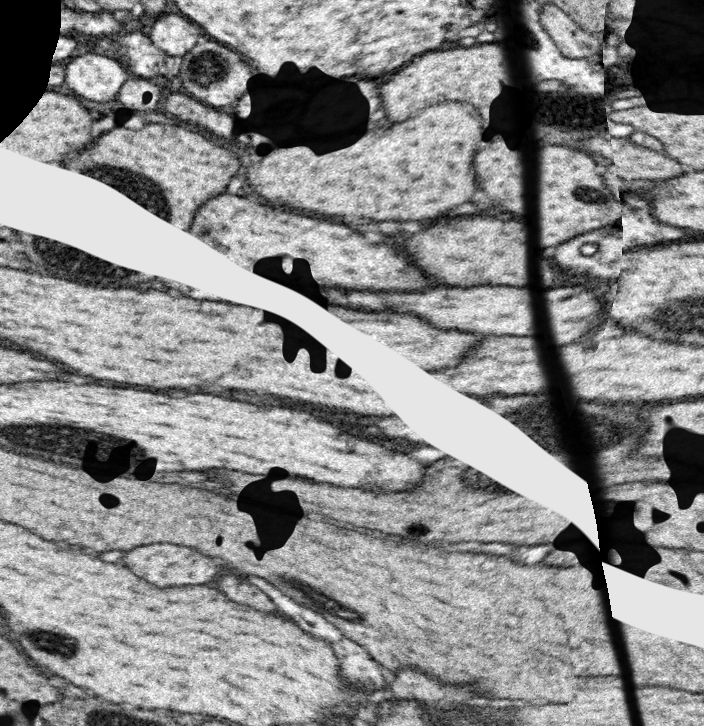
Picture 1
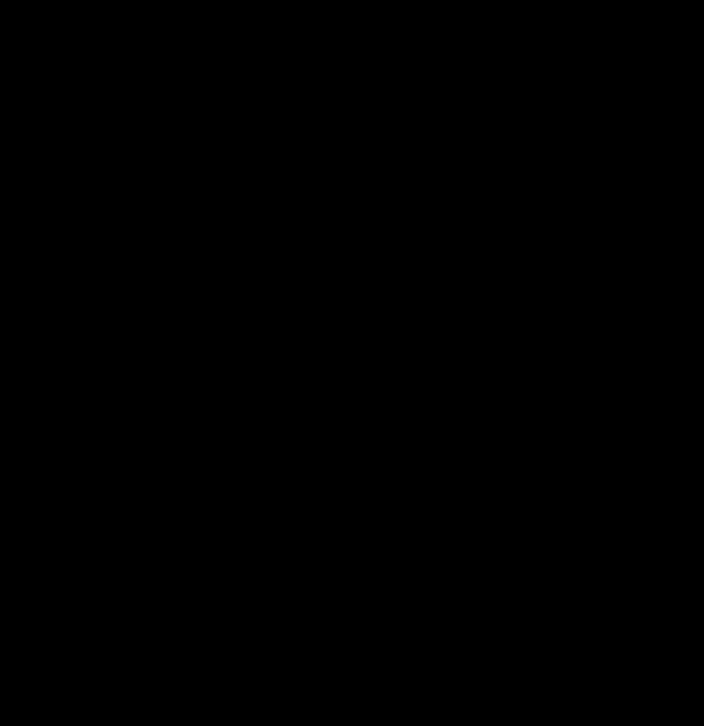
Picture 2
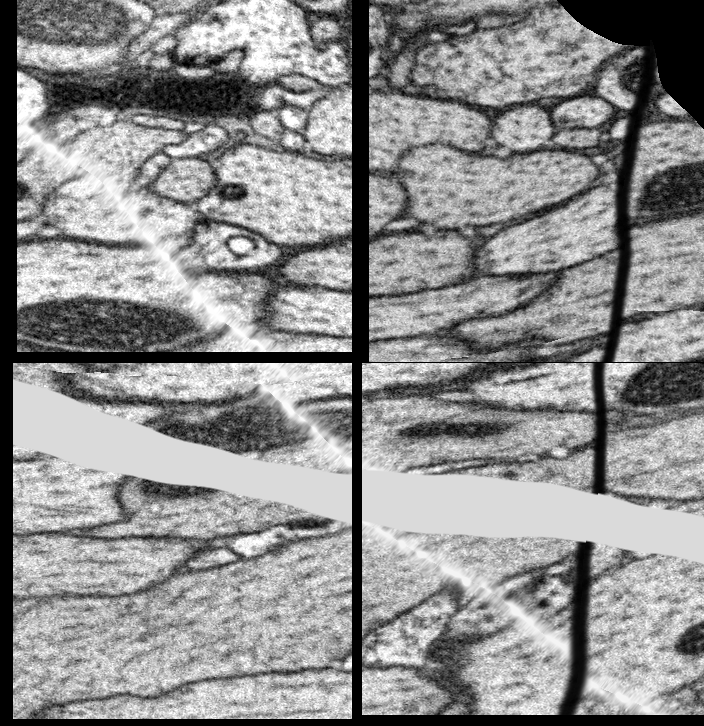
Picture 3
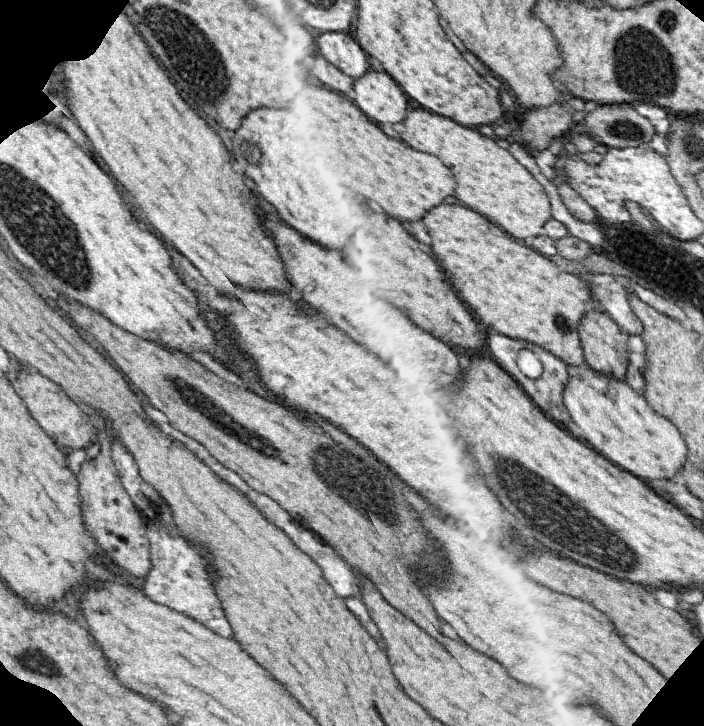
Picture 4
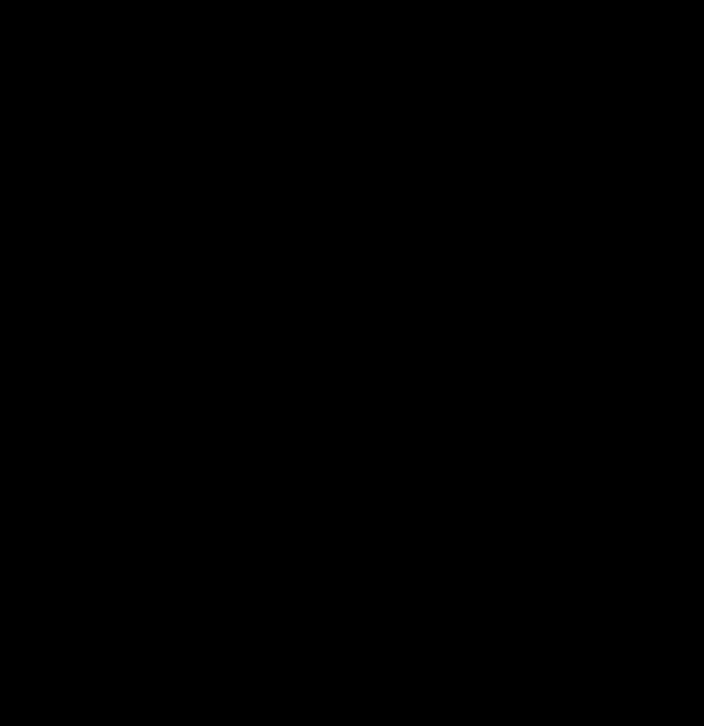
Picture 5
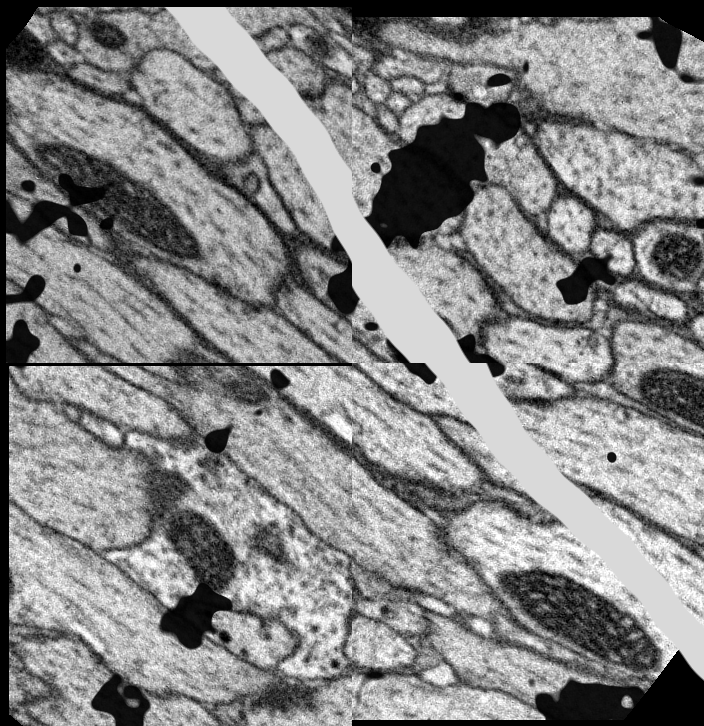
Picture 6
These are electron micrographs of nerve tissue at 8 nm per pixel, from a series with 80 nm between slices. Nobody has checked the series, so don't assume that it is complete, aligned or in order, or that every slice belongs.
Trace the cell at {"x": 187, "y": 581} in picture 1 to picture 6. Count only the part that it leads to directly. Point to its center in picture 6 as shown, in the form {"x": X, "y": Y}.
{"x": 366, "y": 643}

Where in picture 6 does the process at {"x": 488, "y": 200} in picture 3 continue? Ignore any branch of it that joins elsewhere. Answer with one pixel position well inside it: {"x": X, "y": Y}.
{"x": 543, "y": 281}

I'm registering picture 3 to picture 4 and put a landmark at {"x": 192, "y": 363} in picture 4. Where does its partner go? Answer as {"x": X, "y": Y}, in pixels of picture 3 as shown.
{"x": 538, "y": 401}

